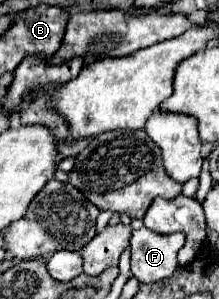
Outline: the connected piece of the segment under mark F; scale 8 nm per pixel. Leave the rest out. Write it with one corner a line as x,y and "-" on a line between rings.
147,228
135,230
131,236
131,274
139,282
159,282
171,278
177,270
177,252
183,248
183,234
161,236

